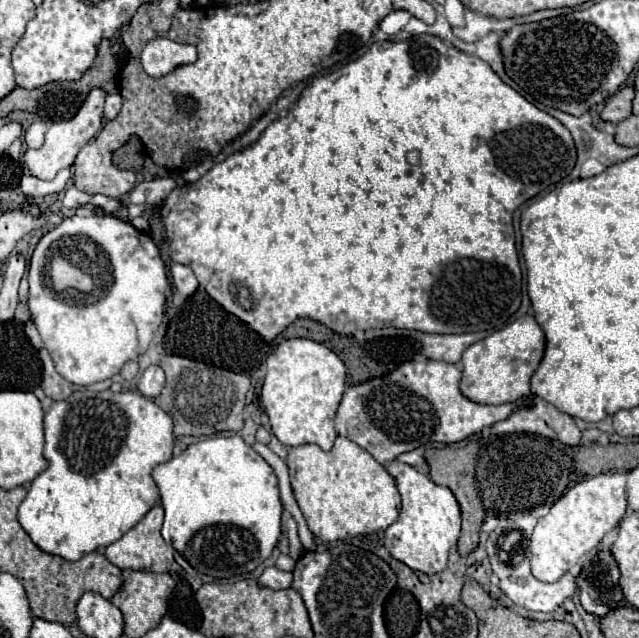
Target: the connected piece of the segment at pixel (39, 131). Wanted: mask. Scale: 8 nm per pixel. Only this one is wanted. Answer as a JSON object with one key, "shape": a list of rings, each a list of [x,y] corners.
{"shape":[[[38,121],[29,126],[24,133],[26,145],[38,149],[38,147],[44,143],[44,131],[46,131],[46,125],[44,125],[42,121]]]}

